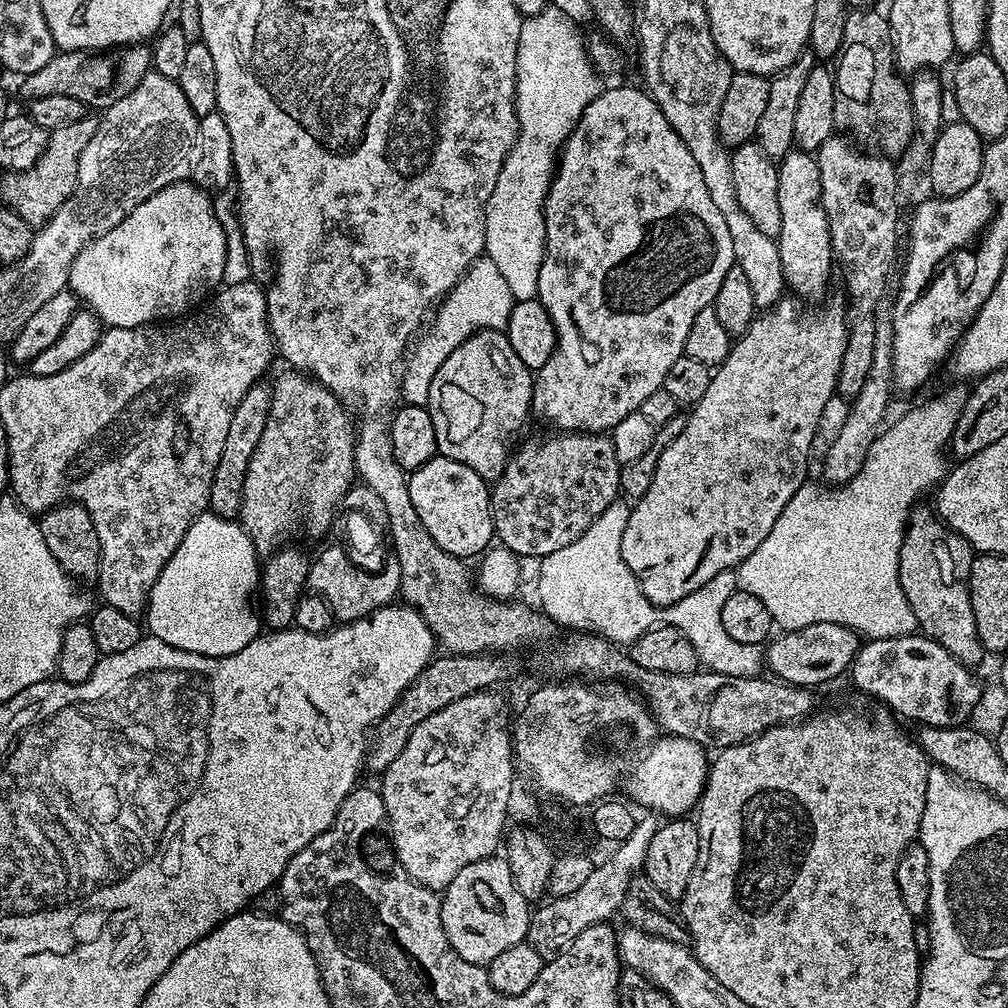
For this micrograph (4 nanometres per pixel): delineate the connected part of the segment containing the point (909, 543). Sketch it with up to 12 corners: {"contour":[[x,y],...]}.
{"contour":[[913,508],[900,581],[917,629],[969,670],[986,659],[972,545]]}

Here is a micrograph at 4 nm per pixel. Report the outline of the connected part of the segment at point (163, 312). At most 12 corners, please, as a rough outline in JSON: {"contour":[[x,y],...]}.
{"contour":[[171,184],[70,266],[108,328],[191,313],[224,278],[199,184]]}

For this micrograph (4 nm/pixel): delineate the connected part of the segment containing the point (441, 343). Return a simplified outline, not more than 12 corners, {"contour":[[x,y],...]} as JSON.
{"contour":[[481,258],[445,294],[404,361],[400,400],[427,405],[438,366],[507,329],[510,286]]}

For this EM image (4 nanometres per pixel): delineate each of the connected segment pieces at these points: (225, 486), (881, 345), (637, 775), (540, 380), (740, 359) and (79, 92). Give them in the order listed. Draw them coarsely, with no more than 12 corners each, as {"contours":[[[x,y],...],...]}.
{"contours":[[[267,383],[238,402],[214,470],[211,515],[240,515],[272,405]],[[876,318],[874,360],[828,453],[823,479],[848,484],[886,427],[892,322]],[[661,735],[626,780],[644,810],[680,818],[699,805],[710,756]],[[605,87],[544,199],[531,415],[611,433],[735,265],[686,142]],[[843,299],[761,311],[631,505],[651,604],[739,568],[809,479]],[[130,44],[57,51],[23,77],[32,100],[62,94],[103,110],[152,68],[152,48]]]}

